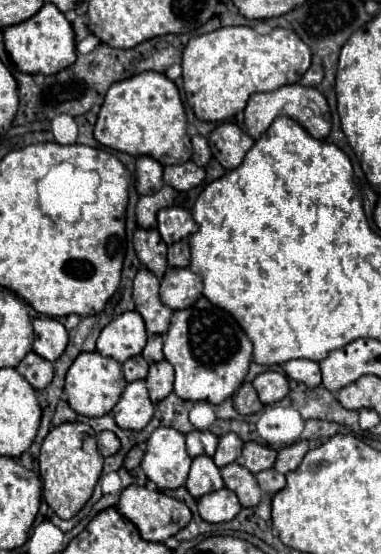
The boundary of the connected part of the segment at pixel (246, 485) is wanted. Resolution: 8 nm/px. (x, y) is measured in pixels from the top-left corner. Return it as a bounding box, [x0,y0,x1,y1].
[220,463,262,507]

